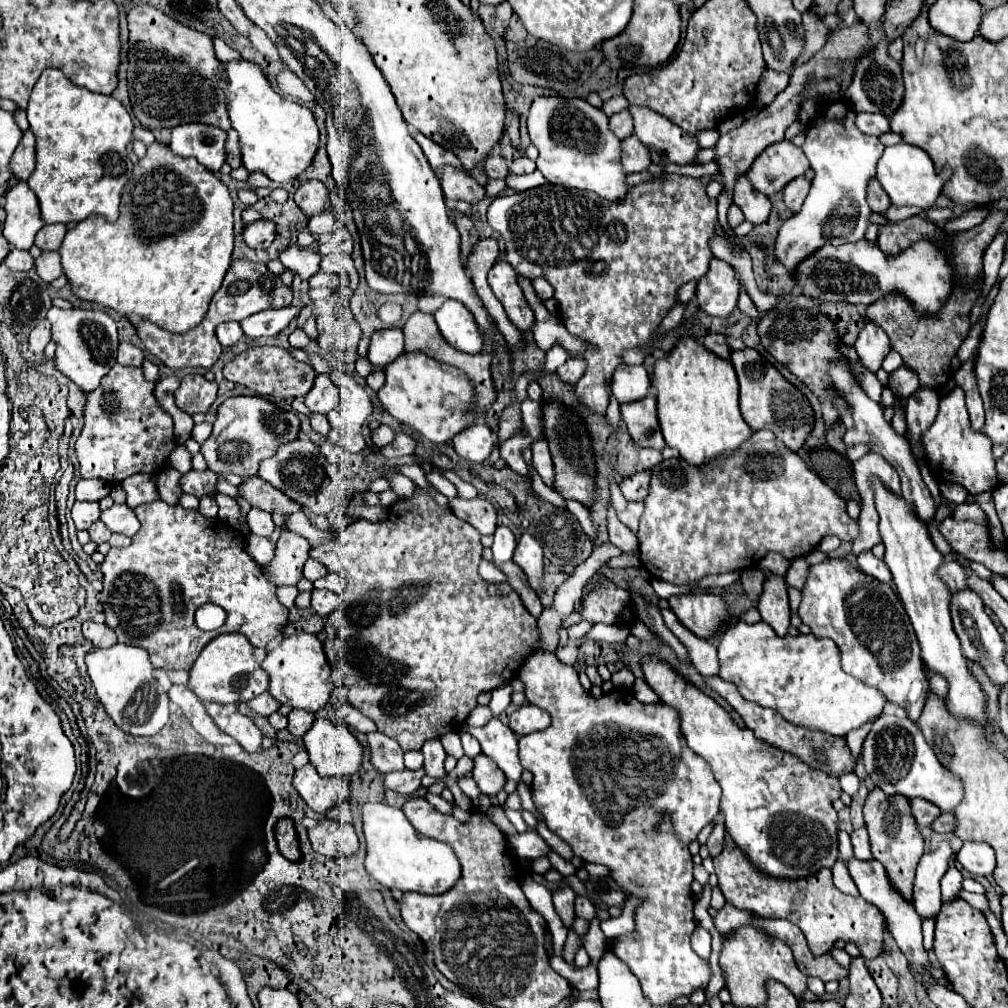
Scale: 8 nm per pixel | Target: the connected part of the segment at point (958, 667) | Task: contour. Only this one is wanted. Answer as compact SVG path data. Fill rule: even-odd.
M871 478L871 490L875 494L875 506L881 516L881 538L885 544L885 562L893 574L893 582L897 586L899 598L911 618L915 628L921 660L931 674L945 676L949 684L947 694L947 710L953 718L969 720L987 730L987 744L999 752L993 740L993 726L987 722L987 696L981 690L981 684L973 676L967 658L963 656L959 638L953 630L951 622L951 590L939 576L939 568L943 564L943 554L935 548L925 522L915 514L915 508L903 500L901 494L893 494L889 488L879 482L879 478Z

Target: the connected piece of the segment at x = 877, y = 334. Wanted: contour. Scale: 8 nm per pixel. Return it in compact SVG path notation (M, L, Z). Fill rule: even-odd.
M865 322L863 330L859 332L855 350L857 350L863 366L867 366L871 372L877 372L881 368L885 354L891 348L889 348L889 338L881 328L873 322Z

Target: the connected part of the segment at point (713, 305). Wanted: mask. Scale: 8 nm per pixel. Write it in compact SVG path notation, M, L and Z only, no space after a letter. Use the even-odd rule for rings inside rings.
M713 258L709 272L697 282L697 302L709 316L727 318L737 306L741 282L731 264Z

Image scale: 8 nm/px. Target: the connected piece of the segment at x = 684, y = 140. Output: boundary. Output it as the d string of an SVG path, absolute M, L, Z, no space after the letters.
M627 106L633 118L633 134L647 146L653 164L693 164L699 150L695 136L679 130L661 114L645 106Z

